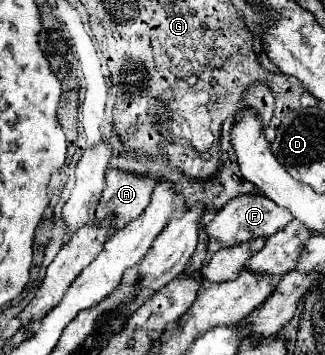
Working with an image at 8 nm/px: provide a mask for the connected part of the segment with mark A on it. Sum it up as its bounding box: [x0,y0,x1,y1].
[96,169,156,229]

